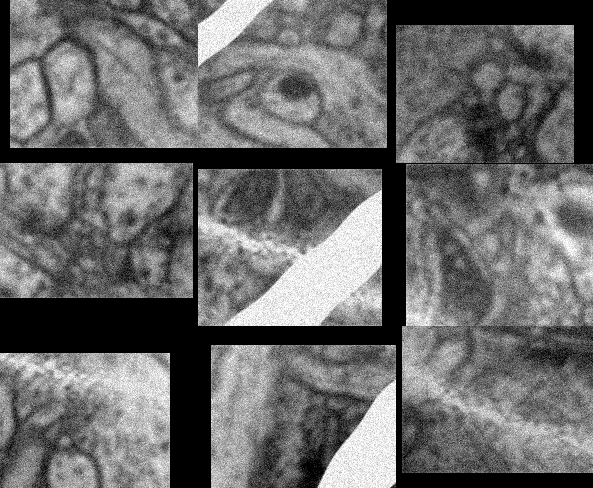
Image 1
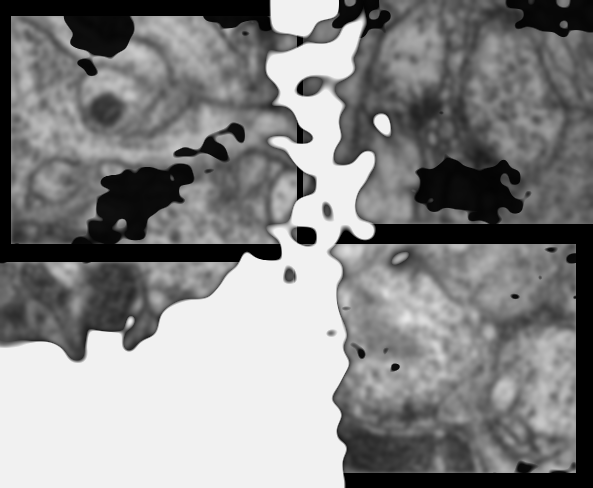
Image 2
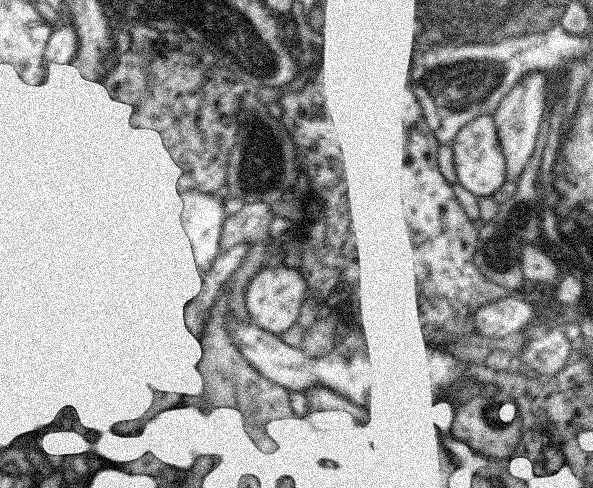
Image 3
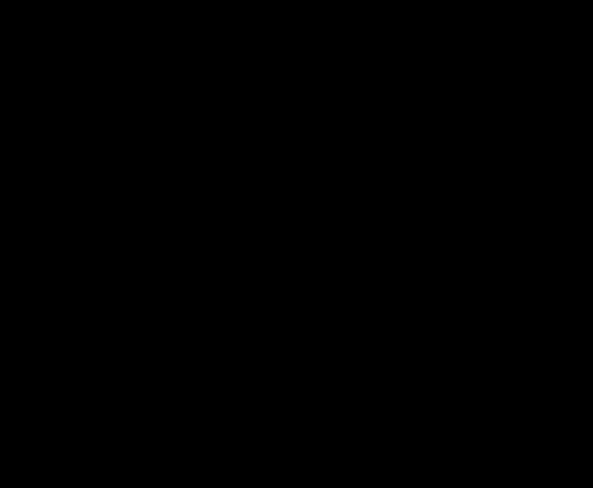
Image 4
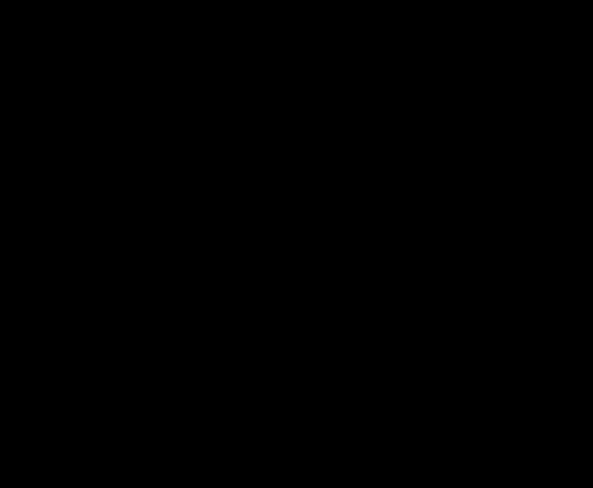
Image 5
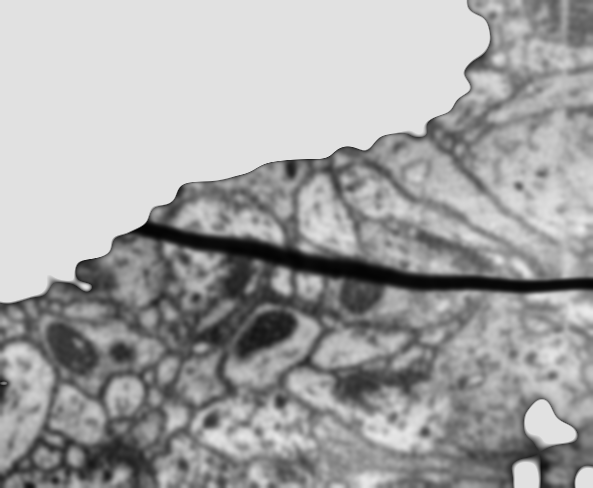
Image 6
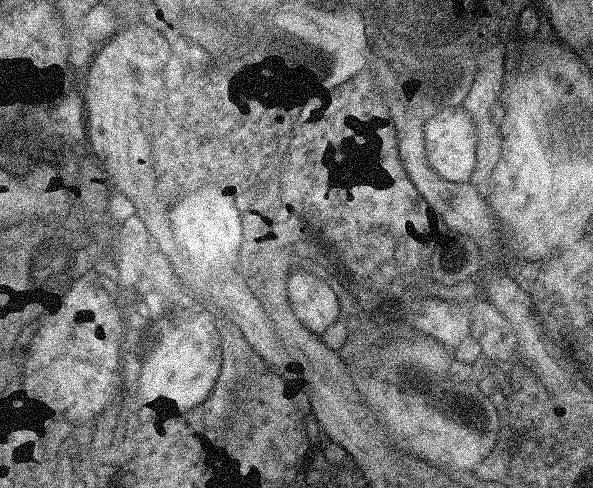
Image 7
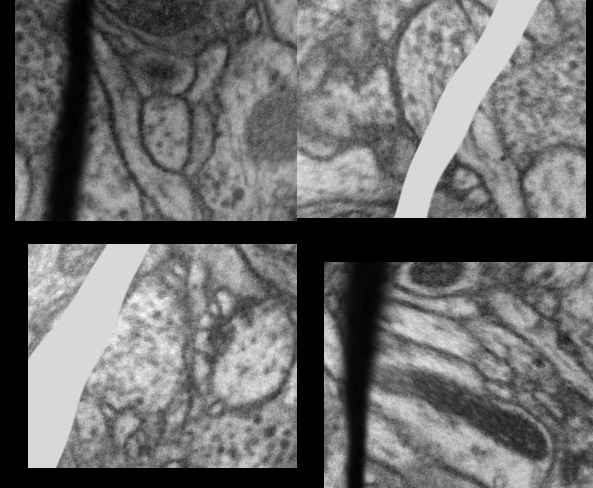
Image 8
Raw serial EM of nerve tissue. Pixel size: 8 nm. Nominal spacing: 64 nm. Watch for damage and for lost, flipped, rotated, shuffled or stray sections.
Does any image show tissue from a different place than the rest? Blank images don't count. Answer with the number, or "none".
6

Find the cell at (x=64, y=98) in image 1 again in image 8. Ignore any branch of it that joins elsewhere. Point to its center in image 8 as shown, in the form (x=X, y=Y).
(x=212, y=60)

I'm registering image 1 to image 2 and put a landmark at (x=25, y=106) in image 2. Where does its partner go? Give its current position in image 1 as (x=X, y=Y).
(x=375, y=103)

